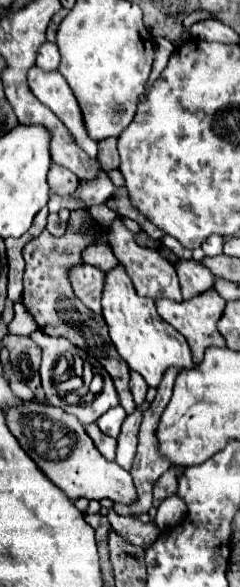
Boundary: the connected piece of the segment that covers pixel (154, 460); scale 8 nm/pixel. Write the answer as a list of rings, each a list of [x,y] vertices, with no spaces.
[[[176,368],[166,370],[166,374],[164,374],[164,378],[162,378],[162,382],[160,382],[160,386],[158,386],[156,400],[152,402],[150,410],[146,410],[146,412],[142,414],[142,426],[140,426],[140,434],[138,434],[138,440],[140,440],[140,442],[138,442],[138,452],[136,452],[136,458],[134,458],[134,466],[132,466],[132,470],[130,470],[130,474],[132,474],[132,478],[134,478],[134,484],[136,484],[136,490],[138,490],[138,500],[136,500],[134,504],[130,504],[130,506],[124,506],[124,504],[114,502],[114,510],[116,510],[118,514],[122,514],[122,516],[146,514],[146,512],[150,510],[150,506],[152,506],[152,486],[154,486],[156,480],[172,466],[172,462],[170,462],[168,458],[162,458],[162,456],[158,454],[156,428],[158,428],[158,422],[160,422],[160,416],[162,416],[164,408],[168,406],[168,402],[170,402],[170,398],[172,398],[172,386],[174,386],[176,374],[178,374]]]

